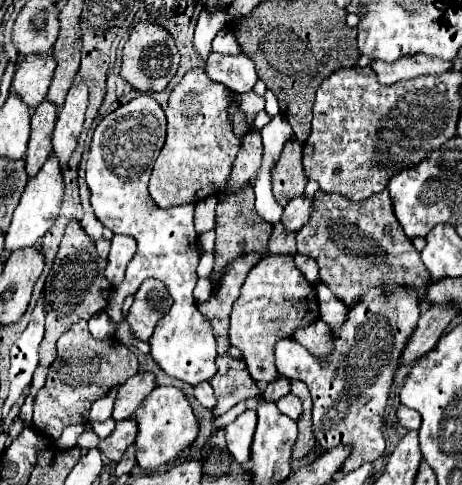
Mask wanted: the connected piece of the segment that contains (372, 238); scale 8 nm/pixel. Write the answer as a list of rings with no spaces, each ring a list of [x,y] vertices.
[[[388,190],[368,200],[352,202],[340,194],[316,192],[316,208],[306,226],[296,236],[298,252],[314,258],[320,266],[320,280],[330,286],[346,304],[356,304],[370,288],[394,290],[398,286],[414,288],[420,304],[428,304],[428,284],[432,276],[420,260],[420,252],[400,230],[392,212]]]

